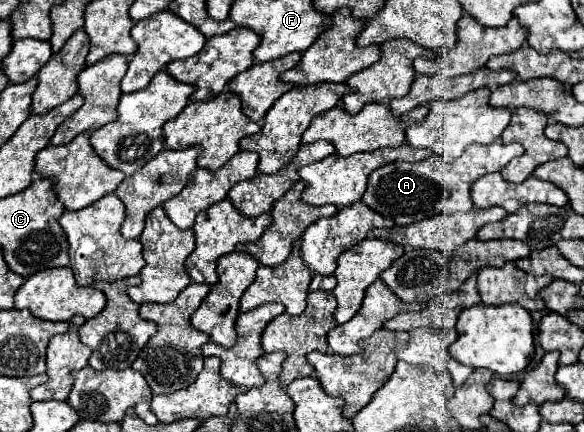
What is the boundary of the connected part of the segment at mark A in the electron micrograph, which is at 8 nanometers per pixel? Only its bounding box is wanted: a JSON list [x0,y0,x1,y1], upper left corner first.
[362,143,524,225]

